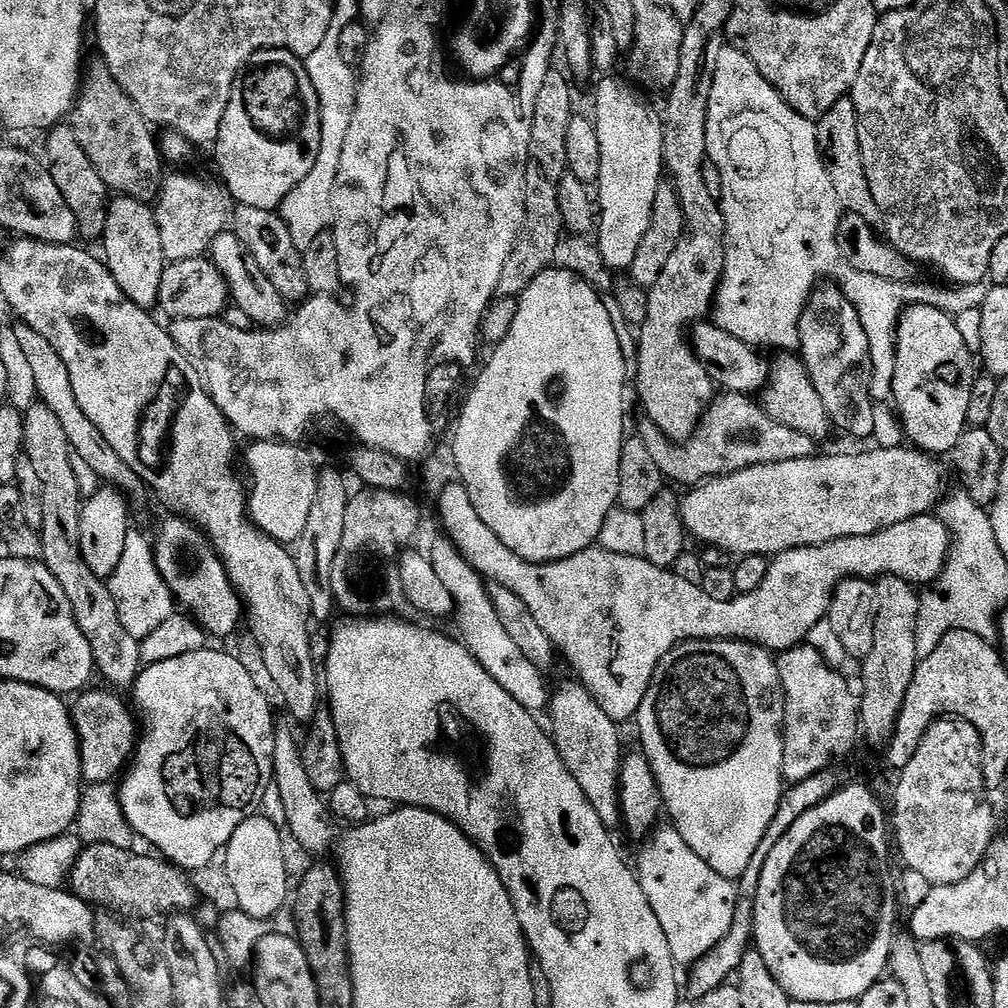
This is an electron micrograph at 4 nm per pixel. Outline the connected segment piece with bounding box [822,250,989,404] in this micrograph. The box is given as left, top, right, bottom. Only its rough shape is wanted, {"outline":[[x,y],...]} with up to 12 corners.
{"outline":[[836,252],[831,280],[858,311],[870,394],[892,400],[896,327],[905,308],[977,311],[989,285],[938,288],[858,272]]}

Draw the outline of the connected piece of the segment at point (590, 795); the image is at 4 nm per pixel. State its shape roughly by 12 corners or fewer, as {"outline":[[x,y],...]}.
{"outline":[[575,678],[550,735],[609,830],[619,829],[620,732]]}

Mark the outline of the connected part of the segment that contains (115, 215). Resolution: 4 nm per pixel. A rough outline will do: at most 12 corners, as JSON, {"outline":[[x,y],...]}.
{"outline":[[116,196],[103,259],[122,294],[155,309],[166,267],[155,211]]}

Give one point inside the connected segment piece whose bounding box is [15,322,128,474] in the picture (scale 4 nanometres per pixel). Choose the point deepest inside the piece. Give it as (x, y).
(53, 382)

